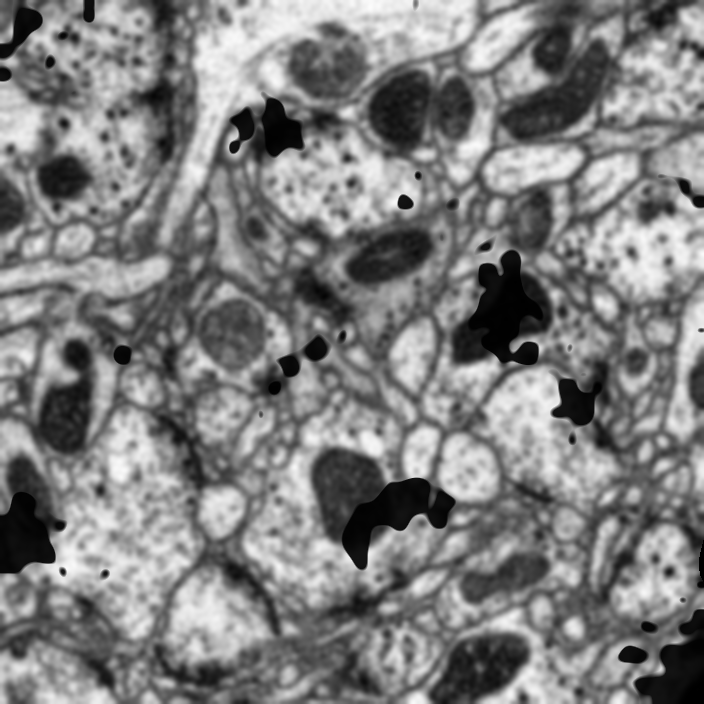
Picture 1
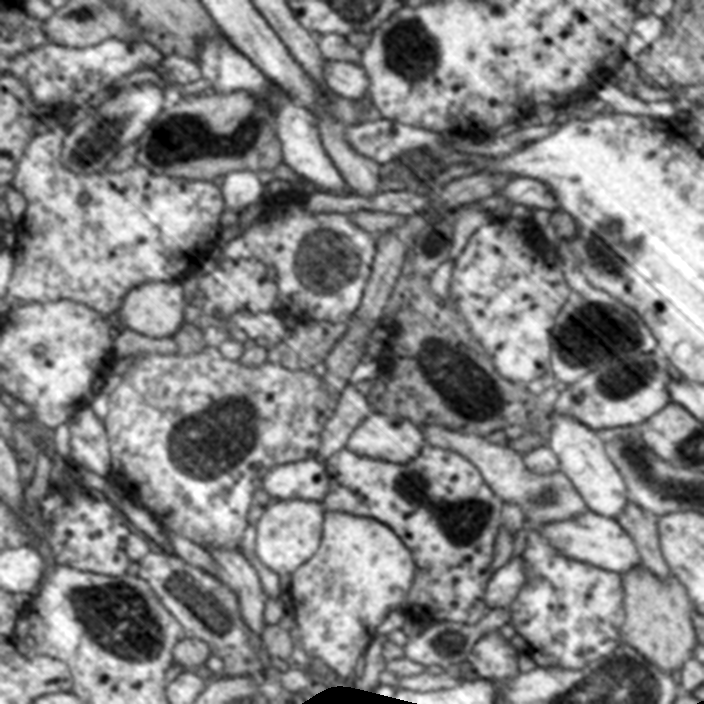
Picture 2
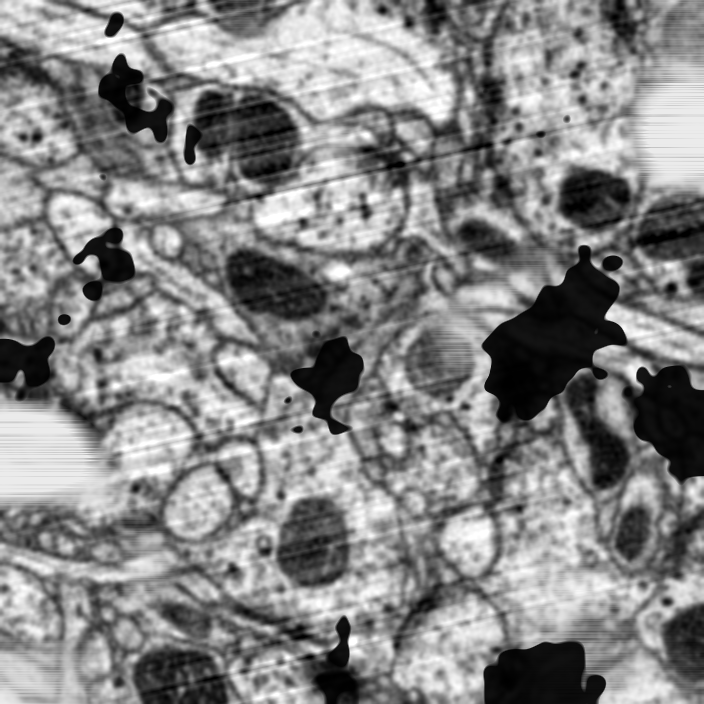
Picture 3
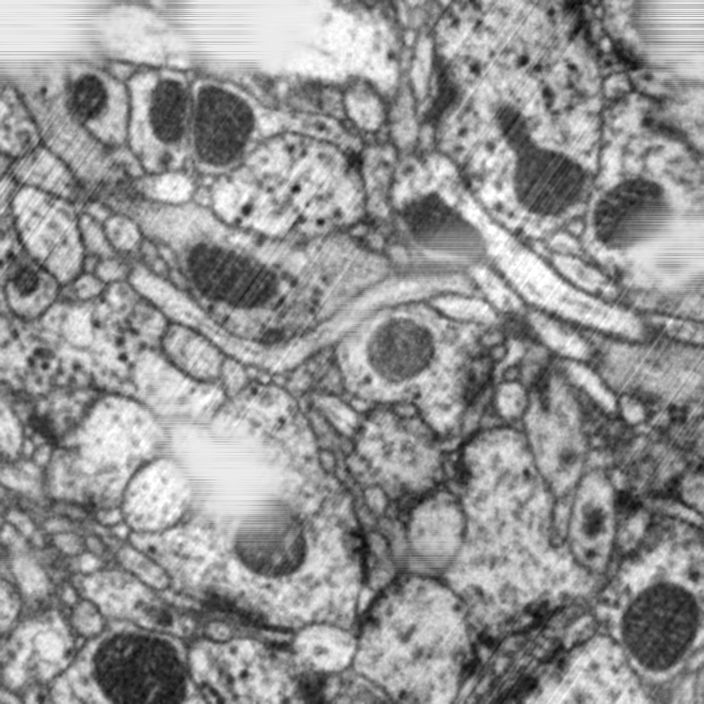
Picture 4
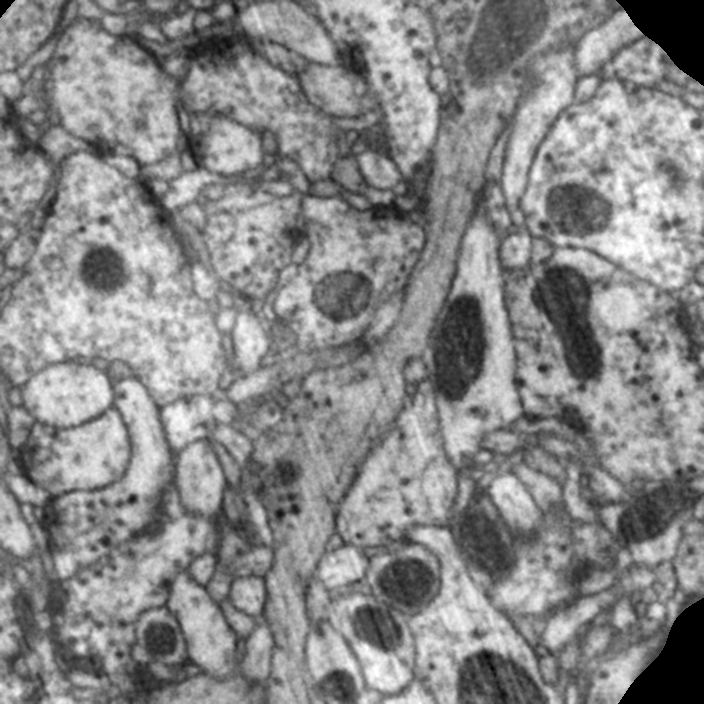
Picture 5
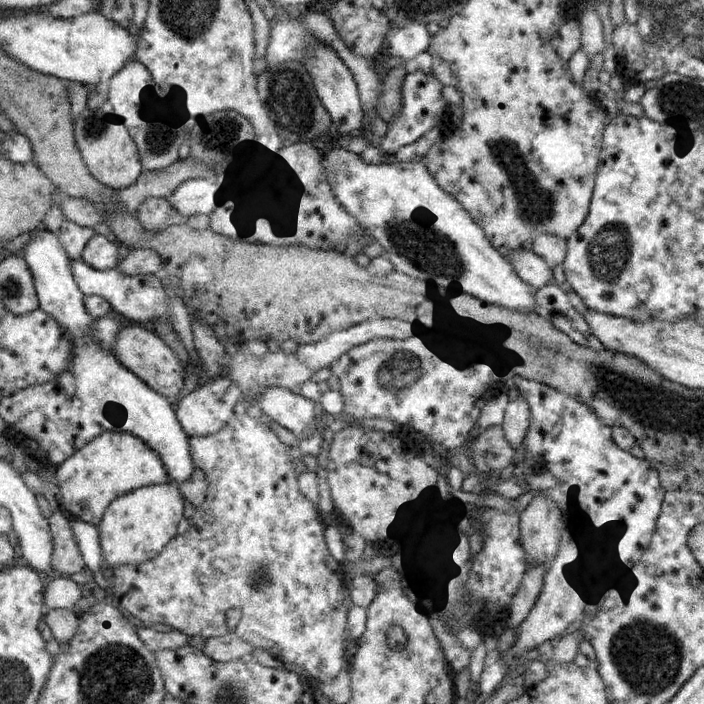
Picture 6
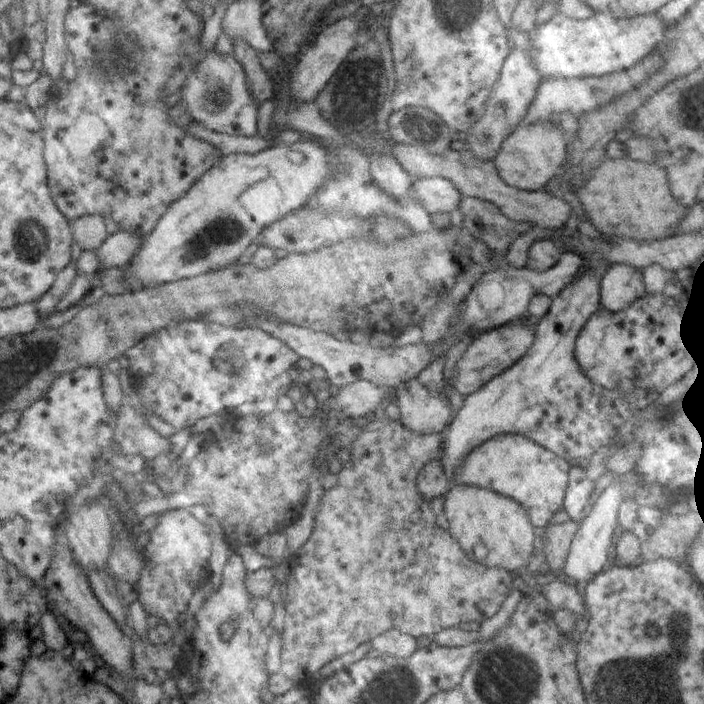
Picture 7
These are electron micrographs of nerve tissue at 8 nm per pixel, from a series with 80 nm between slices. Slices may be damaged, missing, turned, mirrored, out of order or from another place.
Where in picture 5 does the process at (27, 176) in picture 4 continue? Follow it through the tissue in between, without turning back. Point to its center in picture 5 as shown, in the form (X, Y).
(255, 666)

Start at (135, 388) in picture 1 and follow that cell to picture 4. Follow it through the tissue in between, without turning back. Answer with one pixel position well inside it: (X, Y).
(508, 399)

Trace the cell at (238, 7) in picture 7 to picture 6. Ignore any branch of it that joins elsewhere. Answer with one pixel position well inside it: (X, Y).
(406, 42)

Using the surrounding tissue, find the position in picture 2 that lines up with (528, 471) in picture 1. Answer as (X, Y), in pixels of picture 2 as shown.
(309, 585)

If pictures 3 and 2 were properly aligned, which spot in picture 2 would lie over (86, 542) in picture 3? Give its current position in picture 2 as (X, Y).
(297, 657)

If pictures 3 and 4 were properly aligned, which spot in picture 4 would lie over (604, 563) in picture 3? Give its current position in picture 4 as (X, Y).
(567, 549)

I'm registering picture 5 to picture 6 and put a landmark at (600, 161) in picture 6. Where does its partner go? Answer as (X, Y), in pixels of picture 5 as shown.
(636, 275)

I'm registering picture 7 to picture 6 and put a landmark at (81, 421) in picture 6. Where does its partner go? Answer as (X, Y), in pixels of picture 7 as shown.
(549, 423)

